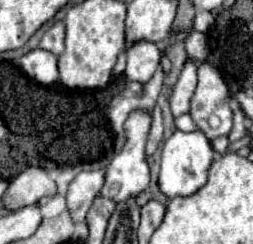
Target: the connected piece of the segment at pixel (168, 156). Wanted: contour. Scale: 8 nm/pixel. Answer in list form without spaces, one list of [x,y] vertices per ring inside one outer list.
[[[175,131],[163,145],[163,157],[161,157],[161,173],[159,173],[159,187],[167,197],[177,195],[191,195],[197,189],[201,189],[207,183],[207,171],[213,161],[213,147],[211,141],[205,137],[203,131]]]

